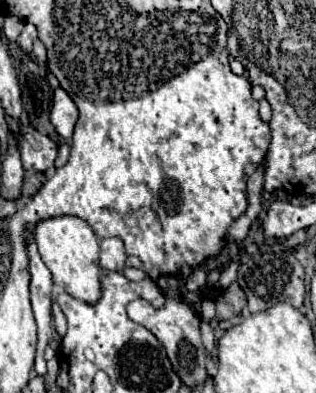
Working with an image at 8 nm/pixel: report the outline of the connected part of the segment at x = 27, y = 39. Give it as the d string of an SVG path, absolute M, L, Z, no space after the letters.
M27 23L25 25L25 29L21 31L21 35L19 35L19 39L17 39L17 43L25 49L25 51L31 51L31 45L33 45L33 39L37 37L37 31L35 31L35 25L31 25L31 23Z

